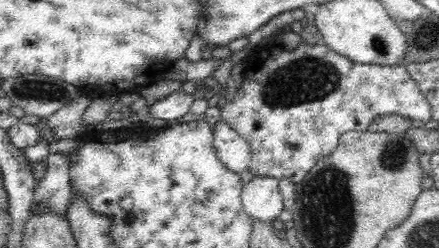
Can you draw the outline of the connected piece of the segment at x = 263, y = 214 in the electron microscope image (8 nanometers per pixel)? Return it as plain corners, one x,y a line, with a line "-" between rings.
254,177
245,184
241,202
246,213
254,220
272,223
283,218
284,201
276,178

